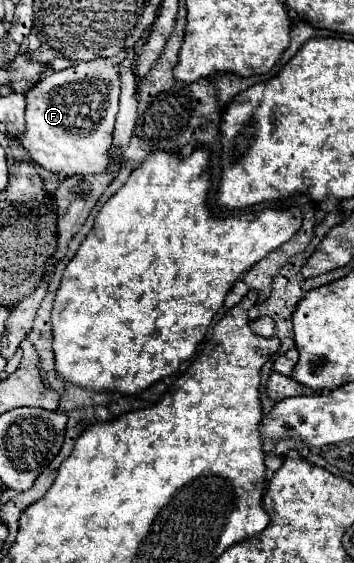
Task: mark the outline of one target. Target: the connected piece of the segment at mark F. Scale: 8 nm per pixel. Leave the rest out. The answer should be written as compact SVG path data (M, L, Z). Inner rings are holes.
M98 58L90 62L76 62L74 66L60 72L50 72L26 94L26 134L22 138L22 144L30 152L32 160L52 174L62 176L102 174L108 166L108 150L112 144L118 100L120 100L120 60Z

